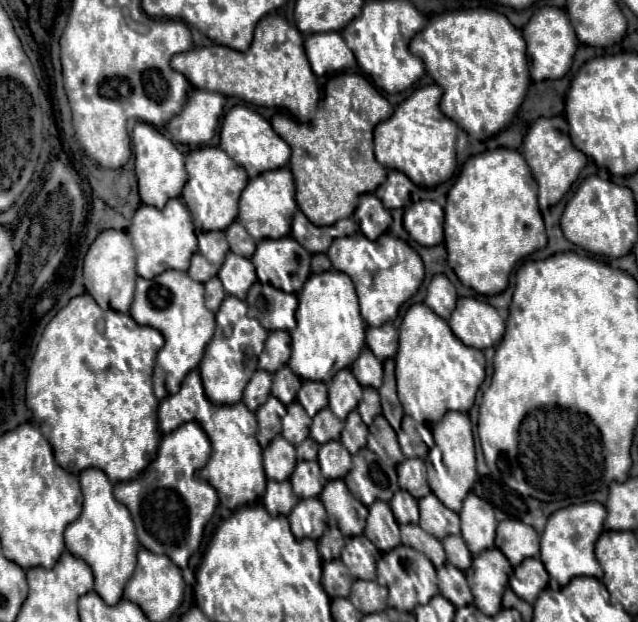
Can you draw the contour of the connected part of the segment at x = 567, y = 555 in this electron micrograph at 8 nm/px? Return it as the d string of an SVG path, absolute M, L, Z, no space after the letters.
M599 502L573 504L567 508L561 508L549 516L545 532L541 536L541 542L543 542L541 554L543 556L539 556L539 558L545 564L545 570L549 570L549 576L555 578L561 586L569 584L569 580L575 576L603 578L603 570L593 552L597 538L603 532L603 522L605 522L605 506Z

